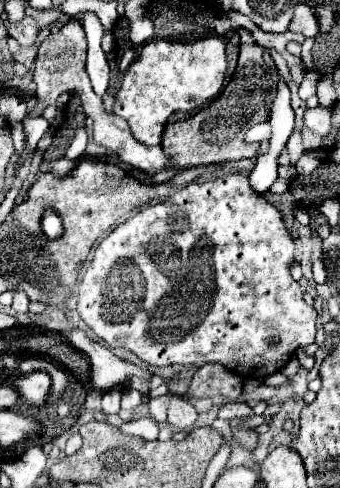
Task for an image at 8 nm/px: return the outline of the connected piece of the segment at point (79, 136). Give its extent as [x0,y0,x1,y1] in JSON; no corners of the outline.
[66,128,88,160]

